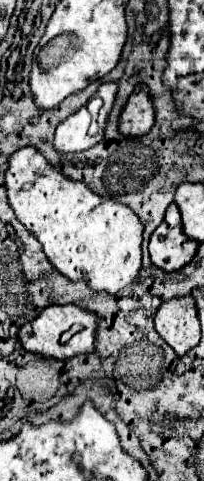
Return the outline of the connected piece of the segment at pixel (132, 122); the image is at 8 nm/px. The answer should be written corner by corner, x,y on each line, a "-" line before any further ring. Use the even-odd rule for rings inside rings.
138,83
120,117
120,131
122,135
132,137
146,135
152,129
152,125
154,125
154,105
150,103
150,91
146,91
144,83

